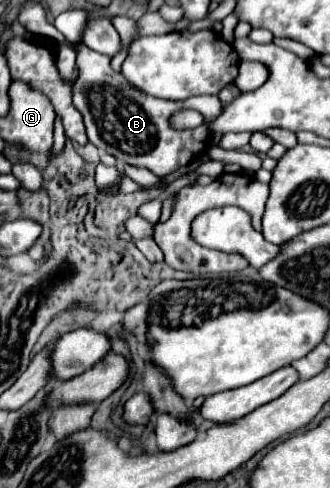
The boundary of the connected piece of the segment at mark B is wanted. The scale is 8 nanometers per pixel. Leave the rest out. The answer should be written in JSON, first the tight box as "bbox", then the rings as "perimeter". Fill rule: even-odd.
{"bbox":[71,44,223,178],"perimeter":[[[71,44],[77,50],[77,80],[73,84],[73,102],[81,112],[87,128],[89,142],[107,154],[115,156],[119,162],[147,168],[155,176],[165,178],[167,174],[177,172],[187,166],[203,152],[207,152],[211,142],[211,122],[223,112],[223,104],[217,96],[193,96],[187,100],[161,100],[141,90],[133,88],[121,74],[113,72],[107,56],[89,50],[81,44]],[[189,106],[199,110],[205,122],[199,128],[177,132],[167,124],[167,118],[179,108]]]}

